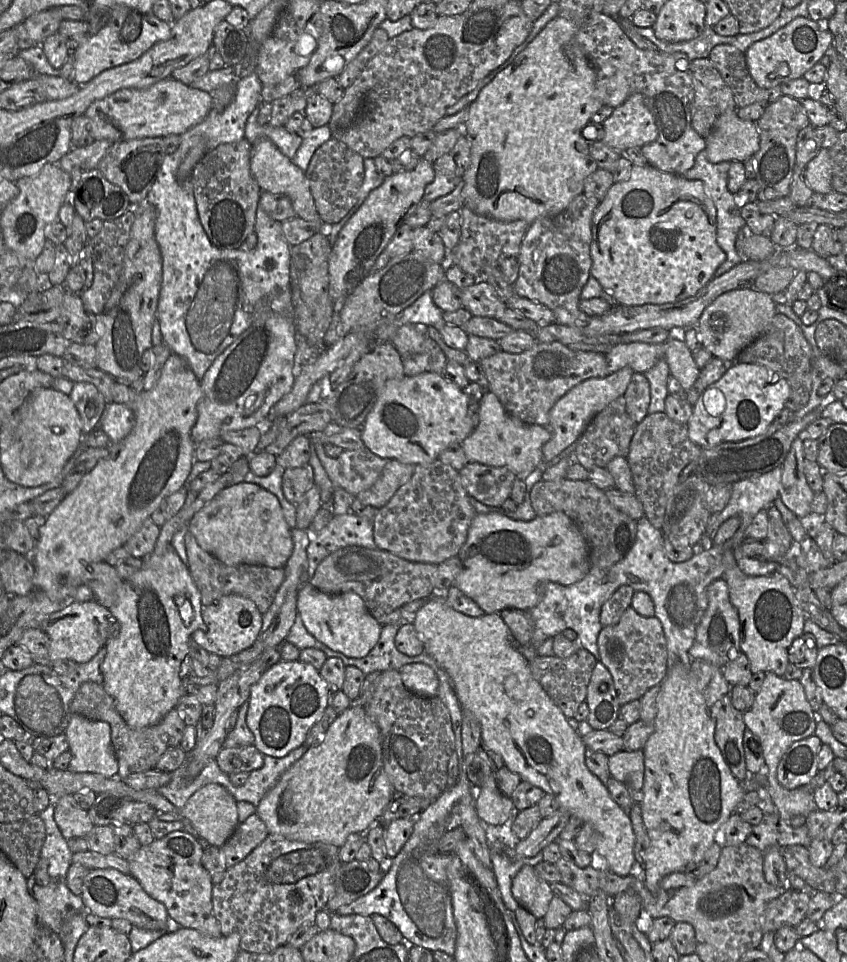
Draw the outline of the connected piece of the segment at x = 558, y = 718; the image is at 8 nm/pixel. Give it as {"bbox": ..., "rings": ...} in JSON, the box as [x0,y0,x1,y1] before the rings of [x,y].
{"bbox":[411,593,636,876],"rings":[[[435,593],[435,595],[425,599],[423,606],[417,611],[411,623],[414,625],[418,635],[420,636],[424,644],[425,652],[430,655],[437,662],[437,664],[448,674],[455,694],[462,707],[462,710],[464,712],[470,712],[478,721],[481,727],[481,738],[483,744],[486,745],[488,749],[496,752],[502,758],[505,766],[510,771],[518,774],[521,780],[527,781],[532,785],[542,789],[545,793],[553,795],[558,802],[559,809],[568,812],[570,816],[581,819],[583,823],[589,823],[594,827],[598,835],[596,861],[599,860],[601,866],[604,866],[618,876],[627,876],[631,873],[634,874],[635,870],[633,870],[633,866],[636,862],[634,857],[635,834],[628,813],[625,812],[612,799],[605,784],[602,783],[602,781],[587,767],[585,763],[585,753],[587,747],[583,742],[582,737],[579,735],[576,729],[573,729],[570,726],[567,721],[567,717],[551,700],[549,695],[542,688],[541,684],[533,677],[530,670],[529,662],[515,646],[515,640],[513,639],[512,633],[505,624],[501,615],[499,613],[484,613],[480,617],[467,616],[449,607],[445,602],[444,594]]]}

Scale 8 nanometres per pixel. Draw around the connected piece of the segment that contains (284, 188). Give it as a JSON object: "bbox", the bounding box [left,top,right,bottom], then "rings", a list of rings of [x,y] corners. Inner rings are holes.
{"bbox":[250,140,331,234],"rings":[[[260,140],[252,146],[250,170],[262,192],[287,195],[298,217],[306,221],[322,223],[321,234],[324,234],[325,225],[331,225],[323,223],[320,219],[305,173],[292,160],[283,155],[272,141]]]}

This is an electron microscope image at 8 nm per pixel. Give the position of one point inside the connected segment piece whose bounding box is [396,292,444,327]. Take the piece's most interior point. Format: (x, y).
(423, 311)

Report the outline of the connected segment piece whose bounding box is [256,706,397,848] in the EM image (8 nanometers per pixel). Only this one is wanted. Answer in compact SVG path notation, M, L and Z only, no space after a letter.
M350 706L338 714L322 739L280 776L260 801L256 813L271 835L306 843L326 842L340 848L350 834L363 832L377 820L396 795L383 766L379 727L364 707Z

